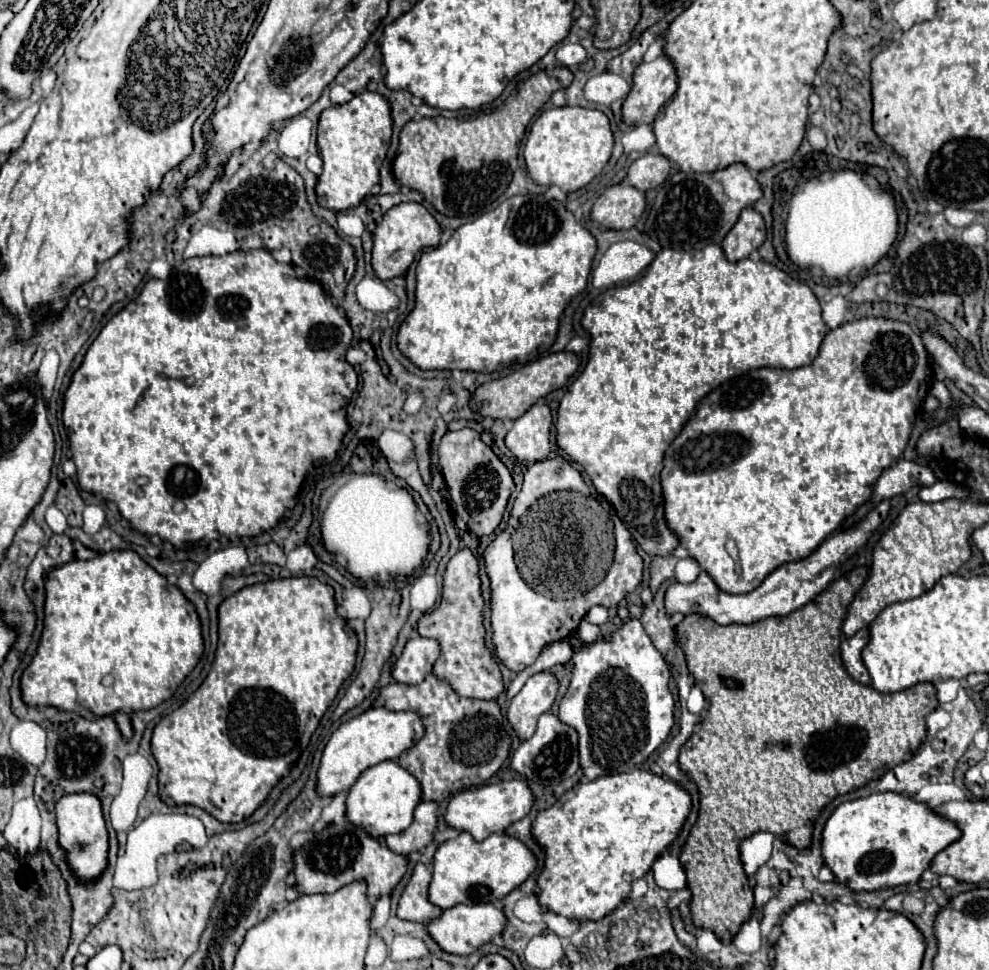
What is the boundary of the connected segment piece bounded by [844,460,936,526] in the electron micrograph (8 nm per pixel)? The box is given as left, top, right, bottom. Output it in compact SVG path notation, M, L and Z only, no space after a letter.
M898 460L894 462L894 466L890 466L876 482L874 486L874 494L872 494L872 500L868 504L864 504L862 508L856 510L856 514L852 518L848 518L844 522L844 526L856 522L858 518L862 518L874 504L878 504L880 500L886 500L886 498L894 498L896 494L902 494L906 490L910 490L912 486L930 486L934 484L936 478L932 474L930 468L922 468L915 461L910 460Z

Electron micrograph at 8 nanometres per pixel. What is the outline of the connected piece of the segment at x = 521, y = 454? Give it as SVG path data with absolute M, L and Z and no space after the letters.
M538 400L506 434L506 446L522 462L538 462L550 454L552 412L544 402L546 400Z

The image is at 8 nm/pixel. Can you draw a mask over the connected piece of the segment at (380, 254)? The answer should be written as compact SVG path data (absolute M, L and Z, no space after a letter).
M406 202L390 208L384 214L384 220L378 224L374 232L374 248L372 248L372 268L380 280L390 280L402 276L410 264L414 262L416 254L424 248L436 248L442 238L442 228L436 218L416 202Z

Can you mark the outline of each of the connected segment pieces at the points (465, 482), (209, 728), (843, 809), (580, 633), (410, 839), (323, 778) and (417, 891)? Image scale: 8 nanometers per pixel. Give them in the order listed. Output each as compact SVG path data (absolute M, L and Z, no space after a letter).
M474 428L448 432L438 446L438 468L448 484L450 498L456 504L456 514L470 526L470 532L476 536L492 534L502 520L514 482L510 470L492 452L492 448L484 444L480 432Z
M308 576L270 580L268 584L254 584L254 586L246 586L242 590L238 590L236 594L232 594L230 598L226 598L220 604L220 608L218 608L218 626L220 626L220 640L218 640L218 650L216 650L216 660L214 660L212 672L202 682L202 686L184 702L182 708L172 712L170 716L164 716L160 720L160 724L154 728L152 754L154 754L154 758L158 762L158 768L160 768L160 774L158 774L160 798L168 806L182 806L182 804L200 806L202 810L210 812L220 822L238 824L238 822L246 820L248 816L252 816L266 802L272 788L284 776L290 774L290 766L300 758L302 750L308 746L310 736L318 728L318 724L320 724L322 716L326 714L330 702L336 698L342 682L346 678L350 678L350 674L354 670L354 662L356 662L358 644L352 644L354 636L352 636L346 620L342 620L342 616L338 616L338 612L336 612L336 600L334 600L332 586L320 582L318 578L308 578Z
M878 792L866 798L844 802L832 812L822 832L822 856L826 866L834 872L836 882L846 884L854 892L874 892L884 890L886 886L894 888L902 884L916 884L922 878L924 870L930 868L934 856L956 842L960 836L962 832L952 820L934 812L928 804L918 802L914 796L898 792Z
M582 620L574 636L582 638L584 642L594 642L594 640L598 640L598 638L600 638L600 626L596 626L596 624L590 624L590 622Z
M420 802L414 810L412 826L404 832L386 836L388 848L398 854L410 854L426 848L432 842L432 836L438 826L438 808L438 802Z
M384 706L366 710L364 714L340 724L322 754L318 770L318 794L334 796L342 790L348 790L366 768L372 768L384 760L396 760L402 752L410 750L422 736L424 724L416 712L392 712Z
M418 864L402 898L398 904L398 918L410 920L410 922L424 922L428 924L442 912L442 908L430 904L426 892L430 886L430 868L424 864Z

